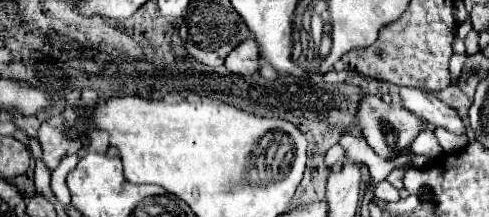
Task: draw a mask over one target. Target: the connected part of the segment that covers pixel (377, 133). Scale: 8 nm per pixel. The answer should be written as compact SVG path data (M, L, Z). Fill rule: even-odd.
M365 91L365 95L359 101L357 121L359 121L359 129L365 141L385 159L401 153L403 147L409 147L413 139L419 135L419 123L421 123L421 119L417 119L411 111L403 109L401 105L393 105L393 103L387 105L379 95L371 91Z

